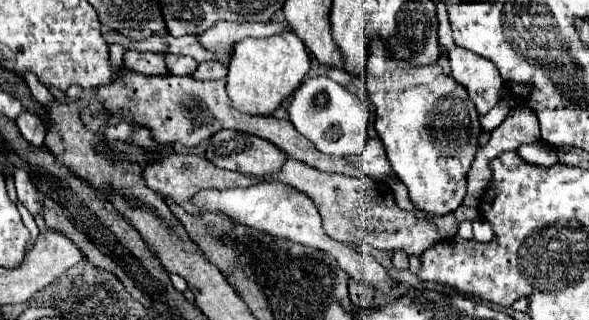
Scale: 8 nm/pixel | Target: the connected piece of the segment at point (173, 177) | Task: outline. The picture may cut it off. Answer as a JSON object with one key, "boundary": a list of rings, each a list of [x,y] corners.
{"boundary":[[[170,152],[162,160],[156,160],[156,162],[148,164],[144,168],[144,172],[142,172],[142,180],[156,194],[160,194],[164,198],[170,198],[174,204],[182,206],[188,214],[196,214],[198,212],[198,208],[194,208],[190,204],[190,198],[198,190],[204,190],[204,188],[218,188],[218,190],[224,190],[224,188],[246,188],[250,184],[262,182],[258,178],[248,178],[248,176],[244,176],[240,172],[220,170],[218,166],[212,166],[212,162],[208,162],[206,158],[200,158],[200,156],[194,156],[194,154],[176,154],[176,152]]]}

